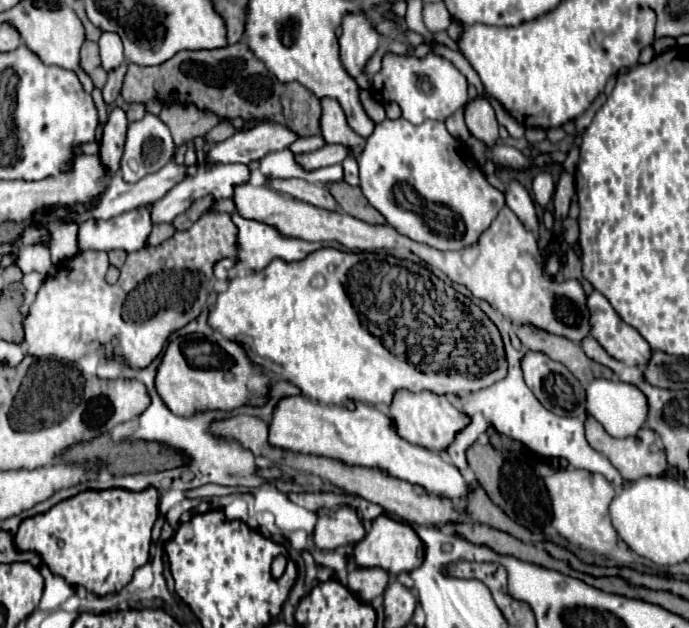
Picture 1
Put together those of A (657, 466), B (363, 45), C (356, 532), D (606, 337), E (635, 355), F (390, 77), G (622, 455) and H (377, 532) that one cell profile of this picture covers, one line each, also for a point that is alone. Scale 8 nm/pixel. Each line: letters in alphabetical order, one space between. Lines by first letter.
A G
B
C
D E
F
H

